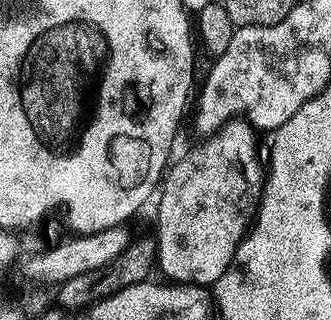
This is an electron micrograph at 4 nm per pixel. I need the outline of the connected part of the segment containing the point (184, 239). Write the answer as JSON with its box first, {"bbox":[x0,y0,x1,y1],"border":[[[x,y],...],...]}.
{"bbox":[153,120,265,288],"border":[[[242,120],[226,122],[216,134],[204,137],[202,141],[200,141],[203,143],[201,143],[196,150],[189,151],[179,163],[176,161],[174,165],[164,173],[161,189],[157,194],[157,202],[159,198],[159,223],[156,224],[155,230],[153,229],[153,234],[155,240],[157,270],[158,273],[161,272],[164,274],[160,275],[162,275],[168,283],[211,288],[214,287],[215,281],[221,276],[221,272],[225,272],[225,268],[229,268],[229,264],[233,260],[233,256],[237,252],[241,240],[246,236],[253,221],[253,215],[257,209],[257,203],[259,201],[259,193],[262,190],[262,183],[265,177],[265,166],[261,161],[261,158],[259,162],[259,146],[255,143],[255,137],[257,137],[256,131],[248,122]]]}

